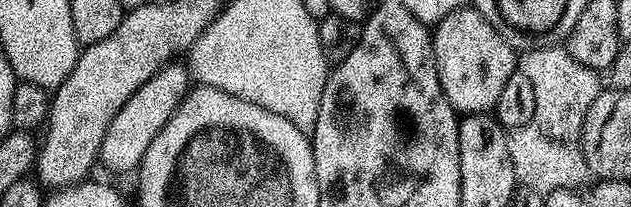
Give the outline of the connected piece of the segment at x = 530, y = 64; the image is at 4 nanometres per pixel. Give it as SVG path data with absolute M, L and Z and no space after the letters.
M542 45L533 47L530 51L521 51L518 61L517 70L531 81L531 86L535 92L535 117L533 123L543 134L546 140L556 141L558 144L565 145L570 141L580 140L583 121L587 121L587 109L591 109L591 101L603 90L603 83L600 83L598 72L587 69L587 65L575 61L571 53L567 53L564 45Z

